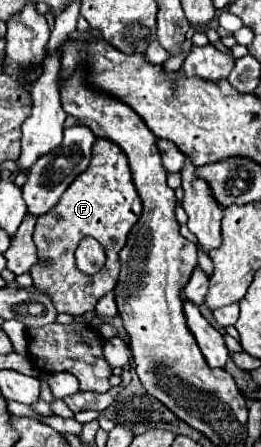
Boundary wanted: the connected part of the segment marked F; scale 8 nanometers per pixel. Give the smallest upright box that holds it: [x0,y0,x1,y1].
[29,139,143,319]

